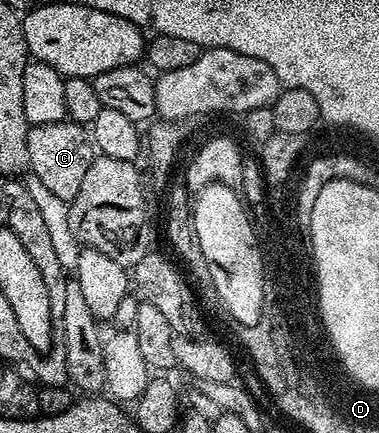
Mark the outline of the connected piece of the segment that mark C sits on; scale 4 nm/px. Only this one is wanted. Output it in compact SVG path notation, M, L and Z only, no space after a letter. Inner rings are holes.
M68 119L54 124L35 124L27 134L28 171L66 202L71 202L75 194L79 194L79 186L83 186L83 178L87 174L87 166L95 158L95 149L91 143L91 136L82 125L74 124Z

